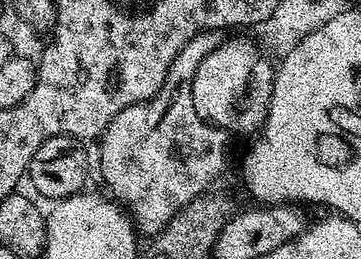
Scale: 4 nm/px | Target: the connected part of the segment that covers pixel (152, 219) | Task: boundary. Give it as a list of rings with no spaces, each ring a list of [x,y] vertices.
[[[202,31],[197,37],[190,39],[169,65],[169,73],[155,96],[144,103],[129,105],[129,109],[121,109],[121,113],[113,117],[98,140],[99,171],[107,182],[106,190],[122,204],[136,228],[142,234],[144,231],[148,237],[159,234],[183,206],[204,194],[210,188],[207,186],[227,167],[228,132],[197,117],[191,92],[197,65],[201,65],[201,61],[205,61],[205,57],[209,57],[209,53],[213,53],[213,49],[217,49],[224,39],[224,32],[221,31]]]

